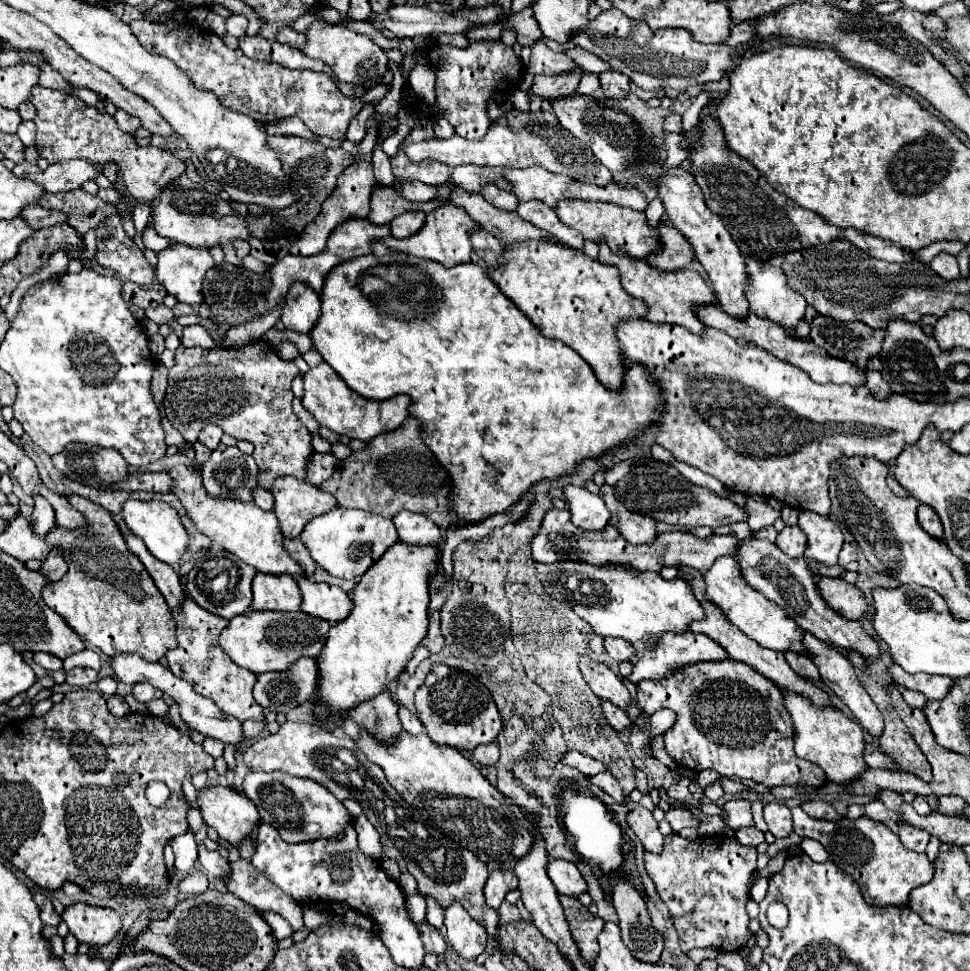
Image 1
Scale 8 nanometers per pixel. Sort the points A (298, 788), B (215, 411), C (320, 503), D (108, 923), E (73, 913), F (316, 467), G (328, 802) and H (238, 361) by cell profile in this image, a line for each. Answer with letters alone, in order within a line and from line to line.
A G
B H
C
D E
F

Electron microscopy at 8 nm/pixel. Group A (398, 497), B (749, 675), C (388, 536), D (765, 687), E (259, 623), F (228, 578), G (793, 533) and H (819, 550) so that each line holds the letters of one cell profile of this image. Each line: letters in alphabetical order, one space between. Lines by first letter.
A
B D
C
E
F
G
H

